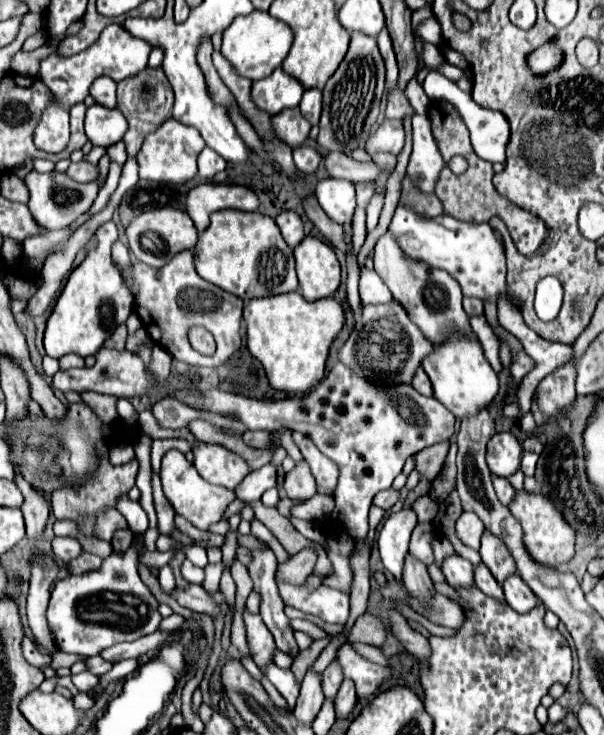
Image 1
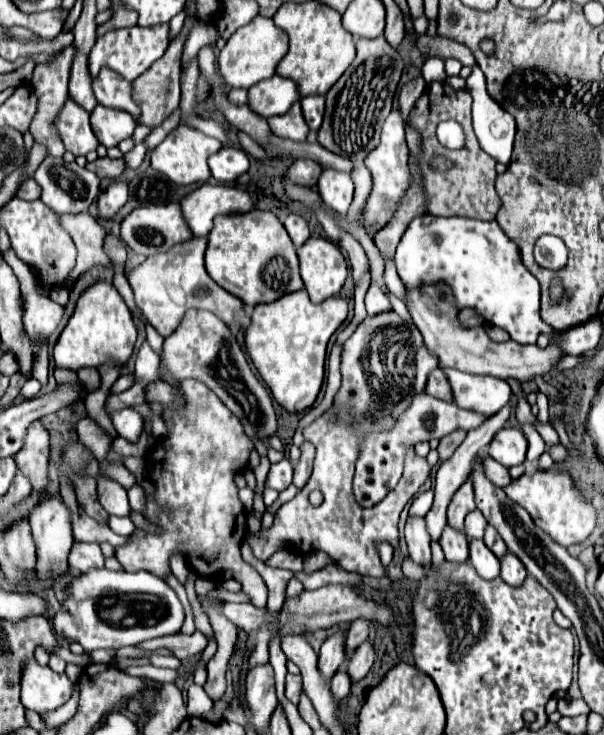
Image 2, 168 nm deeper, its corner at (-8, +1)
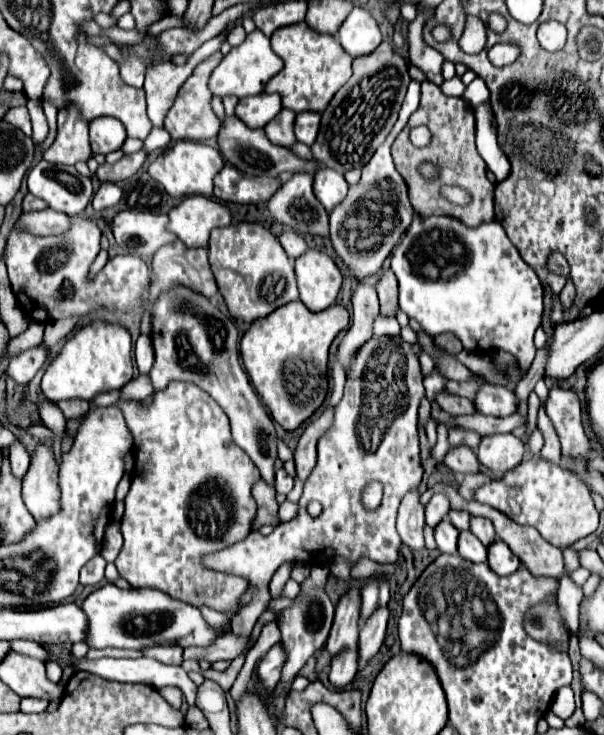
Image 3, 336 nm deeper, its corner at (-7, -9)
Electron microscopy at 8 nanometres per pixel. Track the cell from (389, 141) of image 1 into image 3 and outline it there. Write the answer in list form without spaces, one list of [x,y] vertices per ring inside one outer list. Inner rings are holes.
[[[411,82],[407,96],[403,100],[399,120],[395,122],[393,130],[385,138],[385,142],[377,148],[373,158],[363,168],[363,176],[357,186],[349,188],[347,198],[331,212],[331,242],[345,266],[357,276],[371,276],[381,270],[383,260],[389,256],[389,252],[395,248],[403,232],[413,220],[413,208],[407,198],[407,186],[403,176],[397,172],[393,158],[391,158],[391,144],[397,138],[397,134],[407,126],[409,116],[419,106],[419,82]]]

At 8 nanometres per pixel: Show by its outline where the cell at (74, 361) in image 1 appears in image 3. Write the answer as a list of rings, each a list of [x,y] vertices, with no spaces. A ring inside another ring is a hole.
[[[171,382],[163,392],[155,392],[151,404],[145,404],[143,400],[123,400],[119,390],[111,390],[111,392],[103,392],[99,396],[95,396],[93,398],[93,406],[117,406],[117,408],[121,408],[121,412],[123,412],[123,416],[127,420],[127,426],[129,426],[129,430],[131,430],[131,434],[135,438],[135,474],[133,474],[133,480],[131,480],[131,490],[129,490],[129,494],[125,498],[125,514],[123,514],[123,520],[121,520],[121,534],[125,538],[125,544],[123,544],[123,548],[121,548],[121,552],[119,552],[119,556],[115,560],[115,566],[117,566],[121,578],[125,578],[133,588],[157,588],[157,590],[169,594],[171,598],[183,600],[183,602],[193,604],[193,606],[205,604],[205,606],[211,606],[215,610],[235,608],[235,604],[239,602],[241,594],[247,590],[249,582],[243,580],[241,576],[229,576],[227,572],[215,572],[213,568],[207,568],[203,564],[203,556],[207,556],[211,552],[219,552],[219,550],[223,550],[223,548],[227,548],[227,546],[231,546],[235,542],[241,542],[241,540],[245,540],[249,536],[251,520],[253,520],[255,510],[257,510],[257,504],[255,504],[255,500],[251,496],[251,486],[253,486],[253,482],[259,480],[259,470],[255,468],[253,460],[231,440],[231,428],[229,428],[229,420],[227,420],[223,408],[215,400],[211,400],[211,396],[207,392],[203,392],[201,388],[197,388],[195,384],[189,384],[189,382]],[[205,486],[215,486],[215,490],[219,490],[223,494],[225,506],[227,506],[225,514],[215,514],[213,508],[211,508],[211,512],[203,512],[203,504],[207,504],[207,506],[211,504],[211,502],[207,502],[205,494],[209,494],[209,492],[203,490]]]

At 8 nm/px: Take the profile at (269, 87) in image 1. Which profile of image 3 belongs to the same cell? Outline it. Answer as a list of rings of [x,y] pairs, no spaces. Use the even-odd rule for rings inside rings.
[[[263,92],[251,98],[241,98],[235,114],[251,128],[265,128],[265,124],[271,122],[281,110],[283,110],[281,96]]]

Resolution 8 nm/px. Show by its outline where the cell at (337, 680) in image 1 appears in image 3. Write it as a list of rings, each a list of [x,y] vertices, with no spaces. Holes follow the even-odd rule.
[[[375,576],[363,586],[363,604],[361,604],[361,624],[375,612],[377,608],[387,606],[389,602],[389,582],[387,576]]]

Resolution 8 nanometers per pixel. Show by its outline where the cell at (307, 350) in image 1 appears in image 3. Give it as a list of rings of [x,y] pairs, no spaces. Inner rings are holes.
[[[295,300],[295,302],[285,304],[283,308],[277,308],[275,312],[271,312],[271,316],[255,320],[249,326],[249,330],[243,334],[239,352],[241,352],[243,366],[249,374],[249,380],[253,384],[253,388],[257,390],[257,394],[261,396],[263,404],[269,408],[273,420],[279,422],[285,430],[299,428],[323,404],[323,400],[327,396],[329,346],[331,346],[333,338],[345,328],[349,328],[349,312],[343,306],[333,304],[327,310],[315,314],[315,312],[307,310],[301,300]]]

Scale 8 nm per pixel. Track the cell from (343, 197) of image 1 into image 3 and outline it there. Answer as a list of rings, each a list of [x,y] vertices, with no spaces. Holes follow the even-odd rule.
[[[319,168],[319,172],[315,172],[313,192],[317,200],[323,204],[323,208],[327,212],[333,212],[333,208],[339,206],[347,196],[347,182],[343,174],[331,168]]]

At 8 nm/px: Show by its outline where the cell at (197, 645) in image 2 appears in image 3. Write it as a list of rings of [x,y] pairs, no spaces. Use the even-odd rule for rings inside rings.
[[[225,634],[225,636],[219,636],[217,640],[213,640],[209,646],[185,648],[183,658],[185,660],[209,660],[209,662],[233,660],[245,648],[247,648],[247,640],[245,638],[237,638],[233,634]]]

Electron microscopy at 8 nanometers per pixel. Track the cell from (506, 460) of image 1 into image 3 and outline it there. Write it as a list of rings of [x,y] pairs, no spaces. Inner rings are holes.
[[[495,434],[481,438],[479,462],[495,474],[505,474],[517,468],[525,458],[525,444],[513,434]]]

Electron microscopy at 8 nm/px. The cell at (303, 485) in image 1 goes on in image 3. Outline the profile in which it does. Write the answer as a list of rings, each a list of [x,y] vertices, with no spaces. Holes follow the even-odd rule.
[[[327,408],[317,420],[313,420],[313,422],[305,428],[305,432],[303,432],[303,436],[301,436],[301,440],[299,440],[297,448],[295,448],[297,478],[303,480],[303,482],[309,478],[311,470],[315,468],[315,462],[317,462],[315,444],[317,444],[319,436],[323,436],[323,432],[331,426],[331,420],[333,420],[333,408]]]

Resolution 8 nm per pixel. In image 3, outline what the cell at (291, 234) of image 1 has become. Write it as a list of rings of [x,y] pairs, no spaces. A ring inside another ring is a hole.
[[[295,230],[283,232],[283,234],[279,236],[279,242],[281,242],[281,246],[285,248],[285,252],[287,252],[287,256],[289,256],[291,260],[299,258],[299,256],[307,250],[307,242],[305,242],[303,236],[301,236],[299,232],[295,232]]]

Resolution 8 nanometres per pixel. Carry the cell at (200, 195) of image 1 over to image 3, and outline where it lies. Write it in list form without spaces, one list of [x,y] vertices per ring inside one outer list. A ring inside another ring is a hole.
[[[189,196],[169,212],[169,230],[177,234],[189,248],[207,246],[209,232],[219,226],[229,226],[231,210],[207,196]]]

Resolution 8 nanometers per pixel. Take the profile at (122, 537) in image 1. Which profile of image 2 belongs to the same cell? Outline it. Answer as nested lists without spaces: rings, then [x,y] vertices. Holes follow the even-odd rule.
[[[110,516],[108,518],[108,526],[120,534],[120,536],[130,536],[134,532],[134,524],[130,518],[118,518],[118,516]]]

